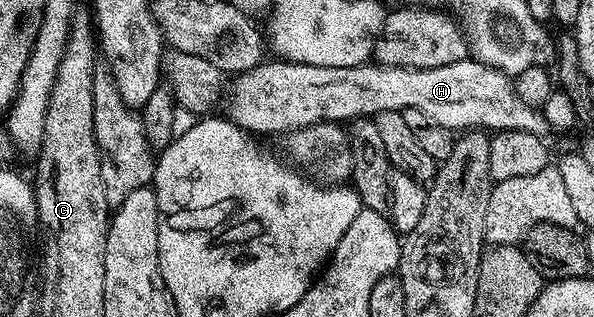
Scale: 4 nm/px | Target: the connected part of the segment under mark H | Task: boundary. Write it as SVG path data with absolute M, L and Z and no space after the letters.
M474 57L437 65L433 69L380 67L371 61L362 67L274 62L264 61L252 71L236 74L235 84L229 87L230 121L255 137L283 137L324 121L354 121L386 111L409 110L416 110L430 123L441 125L452 133L464 129L486 129L491 133L520 131L543 137L549 131L542 110L525 105L517 97L515 84L508 76Z

